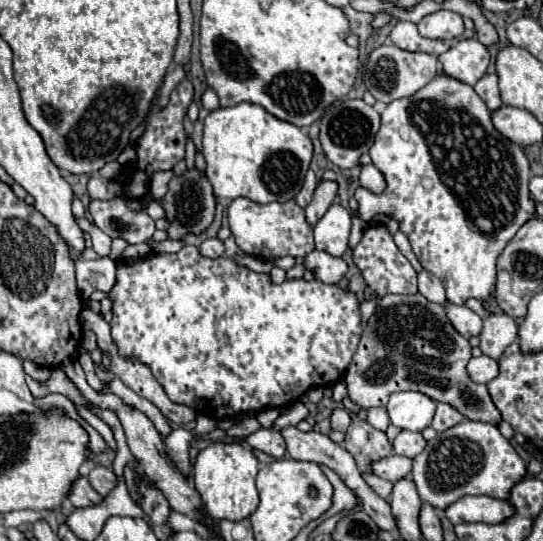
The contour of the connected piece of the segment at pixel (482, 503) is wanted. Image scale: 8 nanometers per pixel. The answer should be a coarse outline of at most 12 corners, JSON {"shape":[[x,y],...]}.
{"shape":[[464,496],[446,508],[452,524],[500,524],[514,514],[506,500]]}

